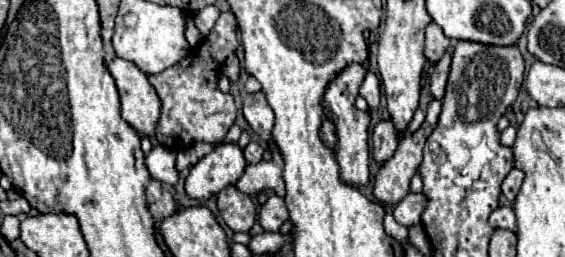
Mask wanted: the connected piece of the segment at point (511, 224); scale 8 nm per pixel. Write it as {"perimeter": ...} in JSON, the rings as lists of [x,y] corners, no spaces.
{"perimeter":[[[497,207],[491,217],[489,217],[489,225],[493,229],[509,229],[509,231],[515,231],[517,225],[515,225],[515,213],[511,207]]]}

